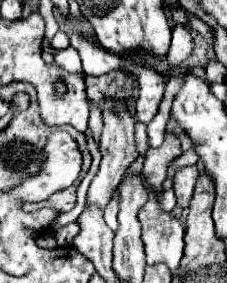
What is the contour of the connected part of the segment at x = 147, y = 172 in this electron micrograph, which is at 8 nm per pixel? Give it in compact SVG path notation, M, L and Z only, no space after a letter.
M166 132L166 138L164 138L164 144L160 148L146 152L142 176L144 176L146 184L150 186L150 190L154 190L154 192L162 190L162 182L166 180L166 168L176 156L180 156L180 152L182 152L180 140L174 134L168 134L168 132Z

